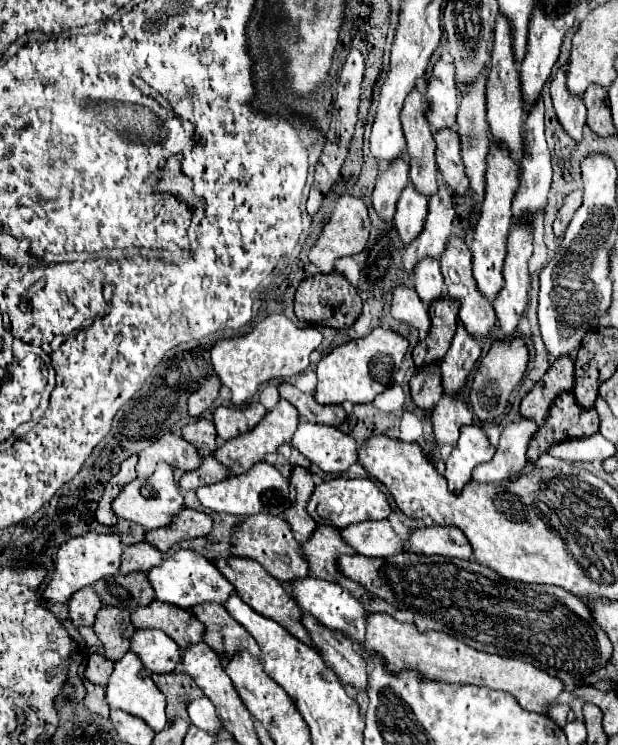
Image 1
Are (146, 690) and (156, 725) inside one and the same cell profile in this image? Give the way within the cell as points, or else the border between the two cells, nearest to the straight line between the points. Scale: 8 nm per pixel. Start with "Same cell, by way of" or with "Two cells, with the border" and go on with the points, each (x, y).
Same cell, by way of (156, 708)

